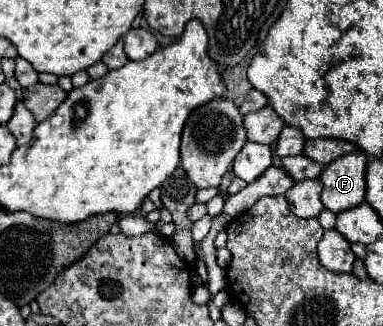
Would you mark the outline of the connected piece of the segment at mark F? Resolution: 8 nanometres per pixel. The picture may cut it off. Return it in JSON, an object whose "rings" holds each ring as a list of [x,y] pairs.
{"rings":[[[349,152],[331,164],[327,164],[321,172],[323,192],[321,200],[327,210],[339,214],[353,206],[365,202],[365,166],[367,154]]]}

